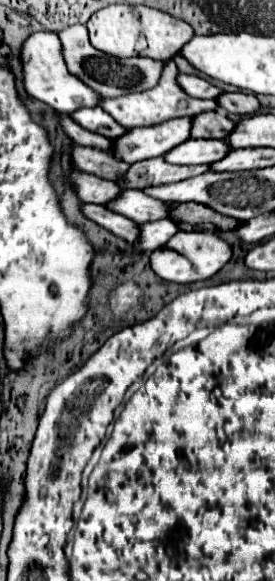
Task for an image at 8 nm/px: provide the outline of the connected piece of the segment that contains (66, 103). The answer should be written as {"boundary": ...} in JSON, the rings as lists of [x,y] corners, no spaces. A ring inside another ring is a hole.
{"boundary":[[[36,32],[26,40],[22,48],[22,64],[24,64],[24,86],[30,96],[52,106],[60,114],[74,114],[80,108],[96,108],[102,102],[102,96],[84,84],[78,76],[70,74],[62,56],[62,44],[56,32]]]}

